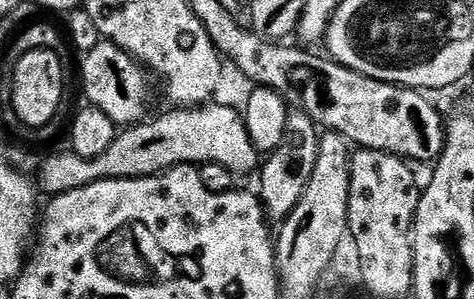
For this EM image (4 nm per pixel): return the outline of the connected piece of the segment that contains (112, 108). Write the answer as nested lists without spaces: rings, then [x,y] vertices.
[[[99,42],[81,59],[82,88],[90,99],[87,101],[93,107],[108,114],[108,118],[112,118],[116,126],[133,126],[147,119],[146,87],[149,86],[151,77],[143,65],[139,64],[134,57],[129,56],[123,48],[109,42]]]

